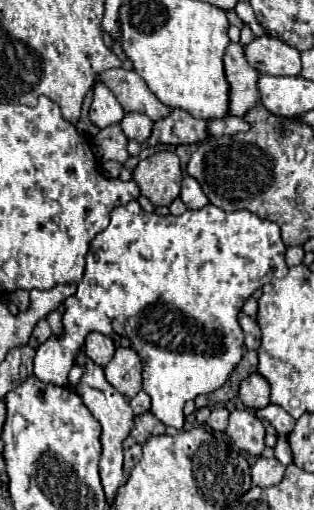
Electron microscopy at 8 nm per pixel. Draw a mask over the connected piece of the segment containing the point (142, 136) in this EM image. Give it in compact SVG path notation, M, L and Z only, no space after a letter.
M132 112L132 114L126 114L126 116L122 118L120 126L122 126L122 130L124 130L124 134L126 134L128 138L144 144L144 142L150 138L150 134L152 134L154 122L152 122L146 114Z

